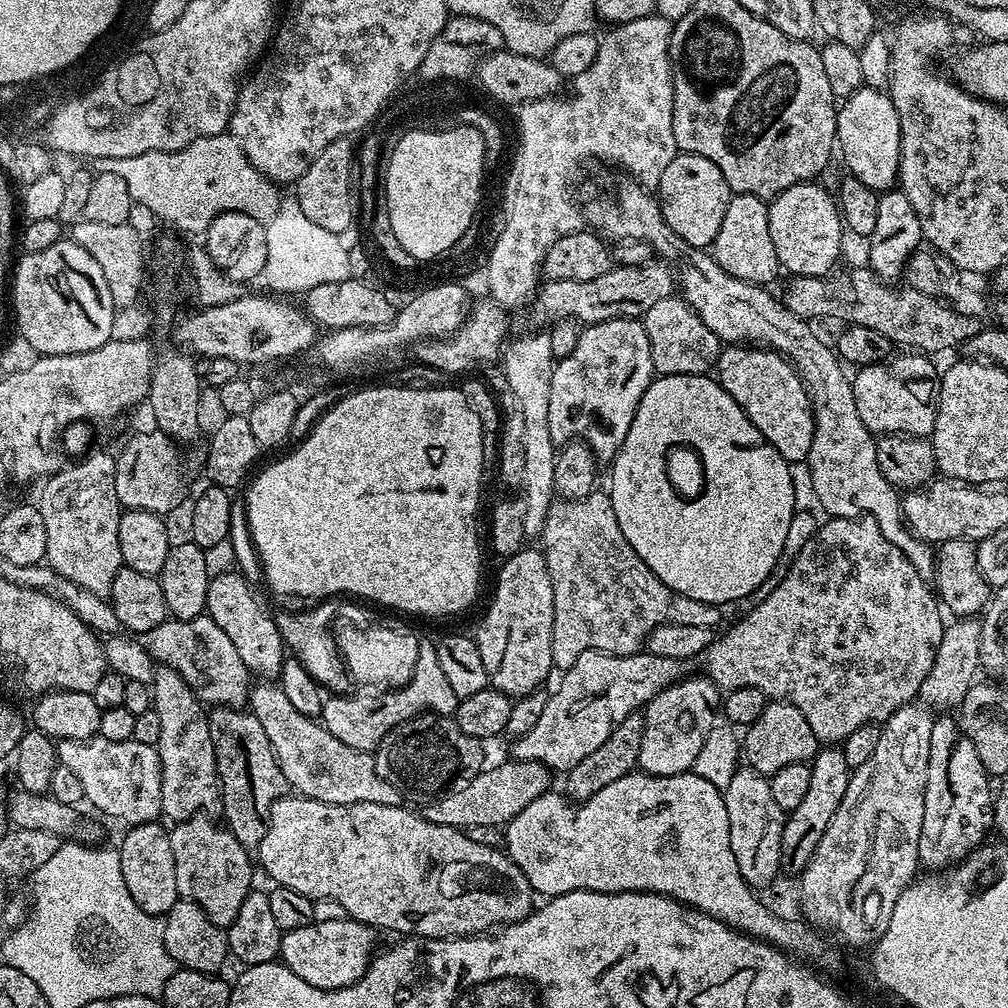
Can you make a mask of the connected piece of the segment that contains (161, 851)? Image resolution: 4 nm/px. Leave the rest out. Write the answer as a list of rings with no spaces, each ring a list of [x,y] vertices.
[[[160,822],[151,824],[133,824],[127,829],[124,841],[118,844],[122,878],[126,878],[126,890],[130,890],[130,898],[146,910],[146,914],[158,917],[165,916],[174,906],[176,900],[181,899],[176,877],[176,863],[174,850],[170,850],[169,829],[163,828]]]

